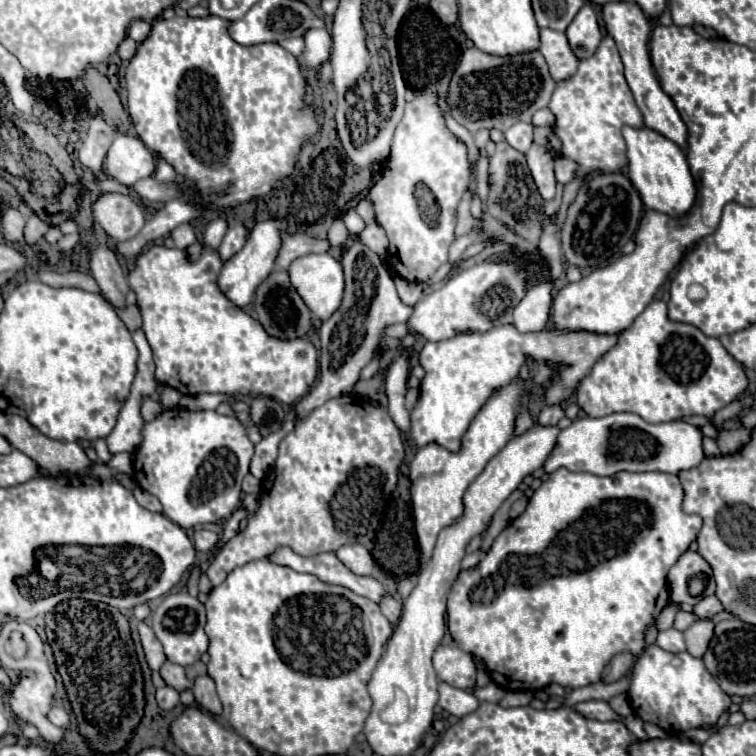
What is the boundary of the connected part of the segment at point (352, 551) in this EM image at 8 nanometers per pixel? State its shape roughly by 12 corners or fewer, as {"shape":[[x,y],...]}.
{"shape":[[344,545],[336,557],[354,575],[370,575],[372,555],[362,545]]}

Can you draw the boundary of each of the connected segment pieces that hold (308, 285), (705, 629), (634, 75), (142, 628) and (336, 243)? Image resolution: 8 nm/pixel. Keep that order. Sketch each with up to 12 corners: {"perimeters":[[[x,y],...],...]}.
{"perimeters":[[[328,253],[294,259],[290,283],[326,321],[344,295],[342,265]],[[696,619],[684,631],[688,653],[702,657],[714,623]],[[604,3],[644,125],[686,147],[688,131],[648,55],[638,3]],[[138,623],[140,641],[152,671],[158,671],[166,661],[162,643],[152,627]],[[334,219],[328,241],[332,247],[344,245],[348,233],[344,221]]]}

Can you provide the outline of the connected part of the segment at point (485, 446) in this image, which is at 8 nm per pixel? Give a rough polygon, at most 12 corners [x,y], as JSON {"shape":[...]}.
{"shape":[[536,363],[474,417],[462,449],[430,443],[410,463],[422,561],[462,495],[512,439],[516,407],[556,371]]}

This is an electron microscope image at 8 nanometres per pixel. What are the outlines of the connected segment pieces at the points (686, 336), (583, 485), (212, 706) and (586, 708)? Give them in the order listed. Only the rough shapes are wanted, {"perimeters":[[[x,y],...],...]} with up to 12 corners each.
{"perimeters":[[[652,301],[576,389],[590,417],[712,417],[748,387]],[[564,467],[448,595],[500,687],[598,683],[702,519]],[[208,675],[194,681],[196,703],[212,715],[222,713],[216,685]],[[584,701],[572,705],[586,719],[618,721],[620,717],[606,701]]]}

